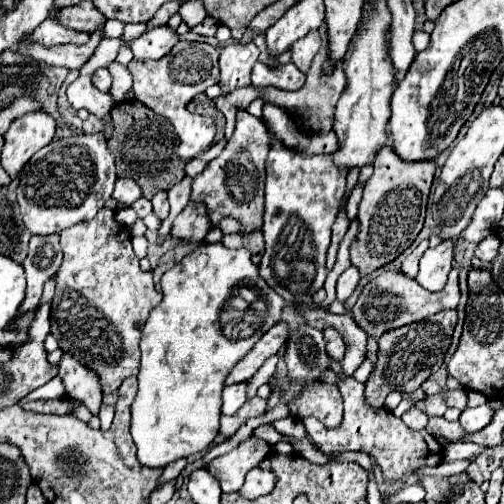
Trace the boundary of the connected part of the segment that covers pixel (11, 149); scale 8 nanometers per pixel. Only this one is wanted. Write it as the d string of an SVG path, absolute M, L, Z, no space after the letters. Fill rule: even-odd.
M44 110L28 112L16 118L4 134L4 148L2 148L2 166L14 178L20 174L22 166L40 150L44 148L56 132L56 120Z

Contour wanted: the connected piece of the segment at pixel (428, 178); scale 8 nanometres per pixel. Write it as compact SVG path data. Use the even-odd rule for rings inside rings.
M392 146L380 148L380 152L374 158L374 174L364 186L364 196L358 208L360 234L350 246L352 264L360 268L362 276L392 262L416 240L424 224L432 178L434 178L434 160L404 162L396 158ZM394 194L396 194L396 206L394 206Z

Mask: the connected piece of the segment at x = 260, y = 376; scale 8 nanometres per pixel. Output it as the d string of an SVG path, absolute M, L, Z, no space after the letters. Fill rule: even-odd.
M274 355L266 360L258 372L256 372L256 374L248 380L247 400L256 396L257 389L261 385L268 383L270 377L274 374L279 361L279 356L277 356L278 355Z

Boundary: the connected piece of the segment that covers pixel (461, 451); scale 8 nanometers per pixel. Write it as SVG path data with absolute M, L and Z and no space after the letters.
M450 443L447 448L444 449L443 459L447 462L471 459L481 454L485 449L486 447L475 443Z

